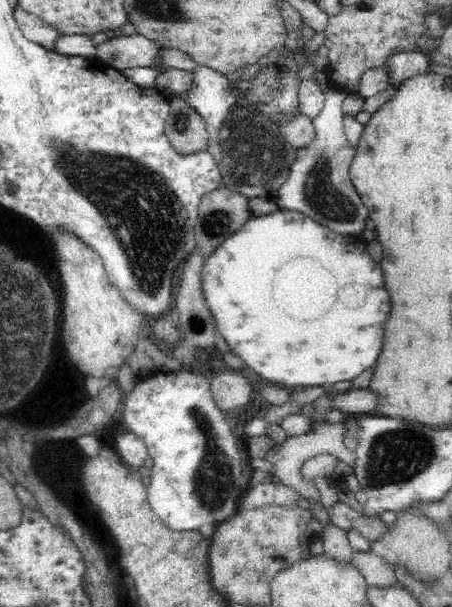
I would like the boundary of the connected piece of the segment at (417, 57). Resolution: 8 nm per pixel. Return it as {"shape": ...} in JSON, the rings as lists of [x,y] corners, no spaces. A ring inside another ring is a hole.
{"shape":[[[393,50],[383,62],[388,73],[388,87],[393,89],[401,81],[419,72],[426,72],[430,68],[429,58],[415,50]]]}

